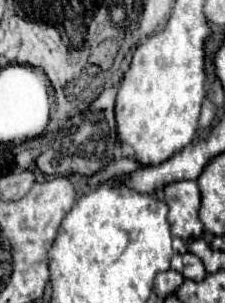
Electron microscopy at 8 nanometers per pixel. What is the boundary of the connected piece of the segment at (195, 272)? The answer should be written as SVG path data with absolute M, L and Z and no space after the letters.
M174 253L170 265L172 265L174 271L182 273L184 279L190 279L190 281L202 281L202 279L206 277L206 269L204 269L202 261L200 261L196 255L192 255L192 253L184 253L184 255Z

